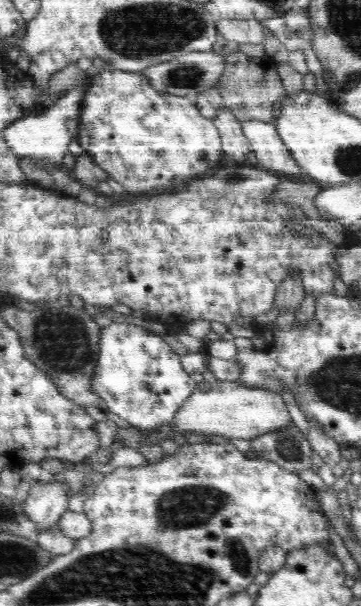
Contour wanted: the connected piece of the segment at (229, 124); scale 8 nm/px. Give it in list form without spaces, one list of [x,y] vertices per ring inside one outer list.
[[[221,108],[212,120],[221,138],[223,153],[230,155],[235,161],[245,161],[251,146],[234,113],[230,109]]]

